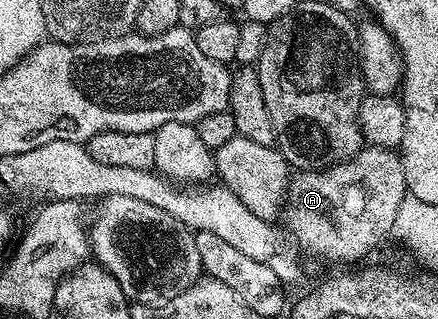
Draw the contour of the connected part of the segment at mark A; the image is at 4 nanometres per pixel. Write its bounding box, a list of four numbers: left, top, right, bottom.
[284,146,407,263]

